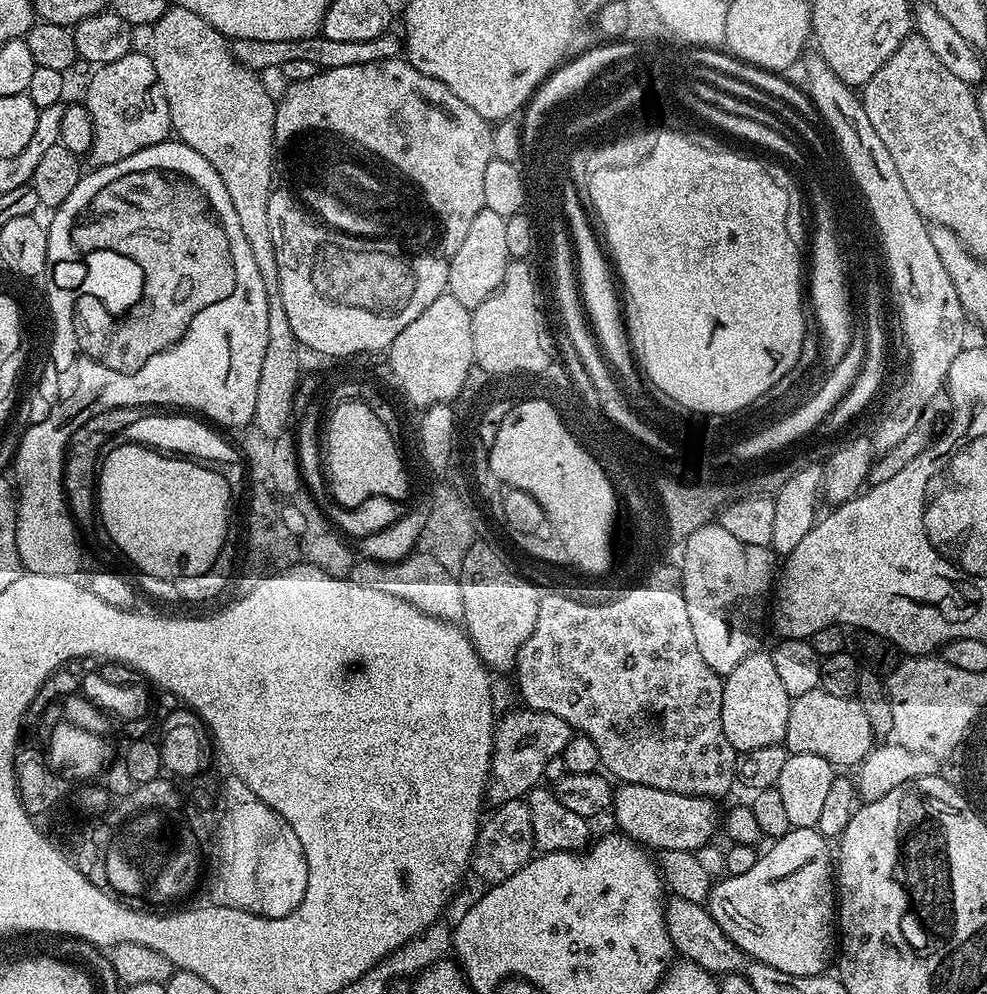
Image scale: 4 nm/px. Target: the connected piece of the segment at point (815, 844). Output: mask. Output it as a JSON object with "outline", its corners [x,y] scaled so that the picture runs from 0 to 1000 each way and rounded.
{"outline":[[[799,833],[795,841],[787,841],[775,857],[767,860],[763,873],[756,875],[756,879],[747,881],[735,880],[734,885],[727,884],[720,890],[715,912],[717,919],[732,932],[732,936],[738,943],[751,954],[758,962],[764,963],[768,968],[776,968],[776,972],[784,972],[784,976],[792,976],[792,980],[801,982],[829,982],[840,977],[839,965],[845,962],[845,861],[839,858],[840,846],[826,833]]]}

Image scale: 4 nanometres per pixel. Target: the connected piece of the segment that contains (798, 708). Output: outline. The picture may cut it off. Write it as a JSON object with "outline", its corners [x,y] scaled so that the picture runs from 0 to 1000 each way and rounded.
{"outline":[[[826,692],[821,694],[821,698],[813,698],[803,703],[800,710],[800,723],[796,726],[793,749],[801,759],[829,759],[829,763],[837,763],[837,767],[841,767],[848,775],[863,775],[868,769],[874,767],[877,759],[884,753],[886,741],[881,726],[878,725],[877,717],[873,715],[870,704],[861,700],[849,702],[846,698],[837,698],[837,694]]]}

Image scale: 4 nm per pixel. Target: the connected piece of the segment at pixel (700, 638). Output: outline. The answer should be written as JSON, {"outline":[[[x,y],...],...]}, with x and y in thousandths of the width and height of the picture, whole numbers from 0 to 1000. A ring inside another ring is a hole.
{"outline":[[[728,525],[703,533],[703,537],[699,537],[697,542],[692,544],[691,551],[693,567],[691,566],[689,571],[689,591],[693,594],[695,614],[699,617],[699,631],[703,633],[707,654],[719,674],[723,674],[730,682],[739,680],[744,670],[752,666],[752,662],[771,651],[770,635],[774,632],[774,624],[776,628],[780,601],[784,596],[784,580],[788,575],[787,560],[781,550],[760,549],[760,545],[744,541],[744,537],[732,533]]]}

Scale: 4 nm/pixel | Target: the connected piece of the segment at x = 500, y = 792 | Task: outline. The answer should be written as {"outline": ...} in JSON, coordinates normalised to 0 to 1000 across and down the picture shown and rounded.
{"outline":[[[527,710],[524,716],[515,716],[503,725],[503,737],[498,743],[498,770],[494,776],[495,810],[506,811],[534,802],[538,793],[551,785],[551,776],[557,763],[570,761],[573,751],[582,739],[582,733],[565,718],[543,716],[534,710]]]}

